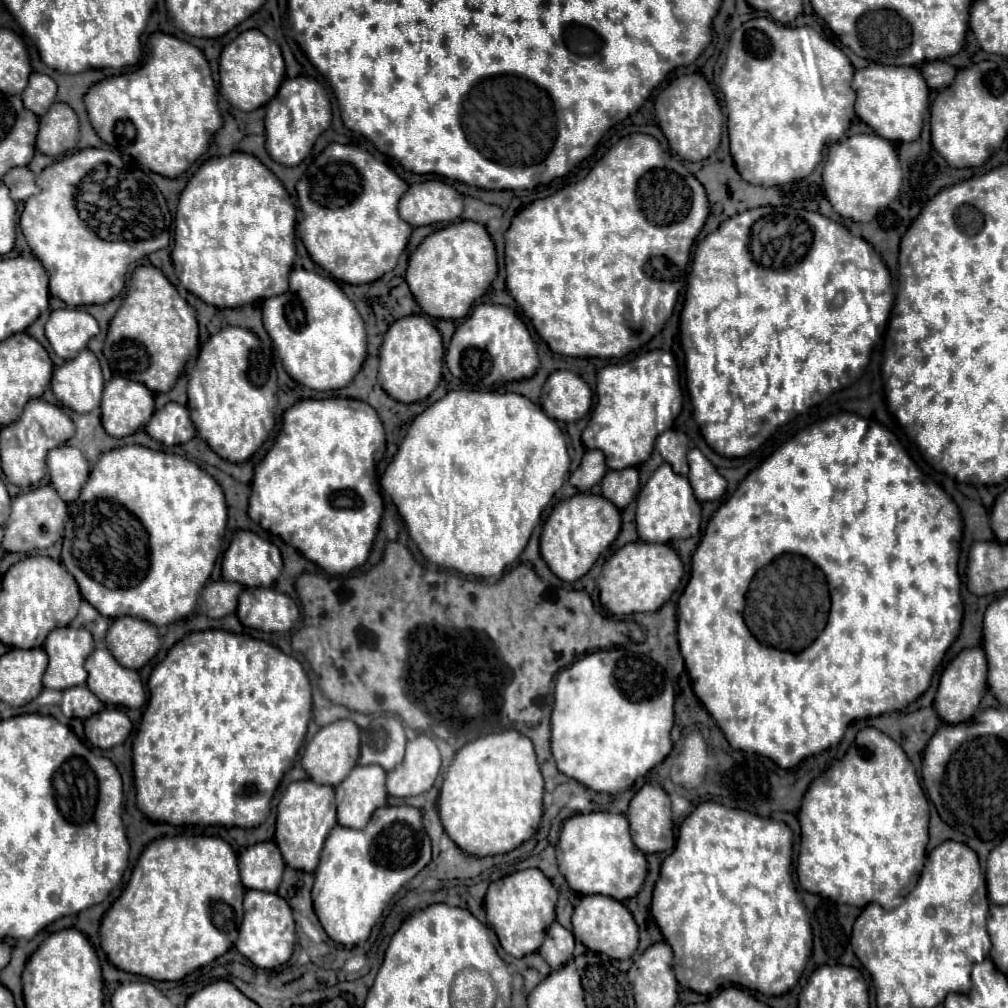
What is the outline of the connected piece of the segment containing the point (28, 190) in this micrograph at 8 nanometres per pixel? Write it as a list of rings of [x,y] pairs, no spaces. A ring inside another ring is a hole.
[[[17,166],[11,168],[5,176],[3,176],[3,184],[11,190],[11,198],[15,202],[19,200],[27,200],[29,196],[37,194],[39,188],[35,184],[35,174],[27,168],[27,166]]]

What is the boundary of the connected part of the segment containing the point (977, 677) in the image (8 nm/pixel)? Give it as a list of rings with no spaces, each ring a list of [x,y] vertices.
[[[965,648],[957,654],[957,658],[943,670],[941,682],[935,696],[935,710],[941,716],[943,722],[965,722],[973,718],[975,710],[979,708],[981,696],[987,688],[987,658],[983,654],[983,648]]]

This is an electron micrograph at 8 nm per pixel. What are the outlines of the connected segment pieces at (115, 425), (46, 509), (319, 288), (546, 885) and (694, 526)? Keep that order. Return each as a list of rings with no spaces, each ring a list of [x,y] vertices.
[[[115,376],[105,384],[101,400],[101,422],[107,434],[115,438],[141,430],[155,412],[153,392],[141,382]]]
[[[39,486],[11,500],[11,514],[5,526],[3,548],[7,552],[31,552],[53,546],[63,536],[63,526],[67,520],[67,504],[59,498],[53,486]]]
[[[295,268],[285,294],[263,302],[263,324],[279,352],[287,374],[313,390],[337,390],[347,386],[365,360],[367,334],[355,304],[333,278]]]
[[[537,868],[519,870],[515,874],[491,882],[485,896],[487,920],[493,926],[503,950],[515,958],[523,958],[539,950],[547,926],[551,926],[551,922],[555,920],[555,904],[557,890],[549,882],[549,878]]]
[[[667,462],[661,464],[637,496],[637,532],[639,532],[639,538],[645,542],[671,542],[675,538],[691,538],[691,536],[699,534],[699,528],[701,528],[701,504],[695,500],[695,494],[693,494],[689,480],[681,474],[675,474],[671,470],[671,464],[667,464]]]

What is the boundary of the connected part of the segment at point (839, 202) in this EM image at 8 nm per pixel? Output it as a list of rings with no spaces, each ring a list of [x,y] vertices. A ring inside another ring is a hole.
[[[857,134],[837,146],[831,144],[823,166],[823,186],[825,196],[837,214],[855,222],[869,222],[899,194],[901,166],[895,144],[877,134]]]

